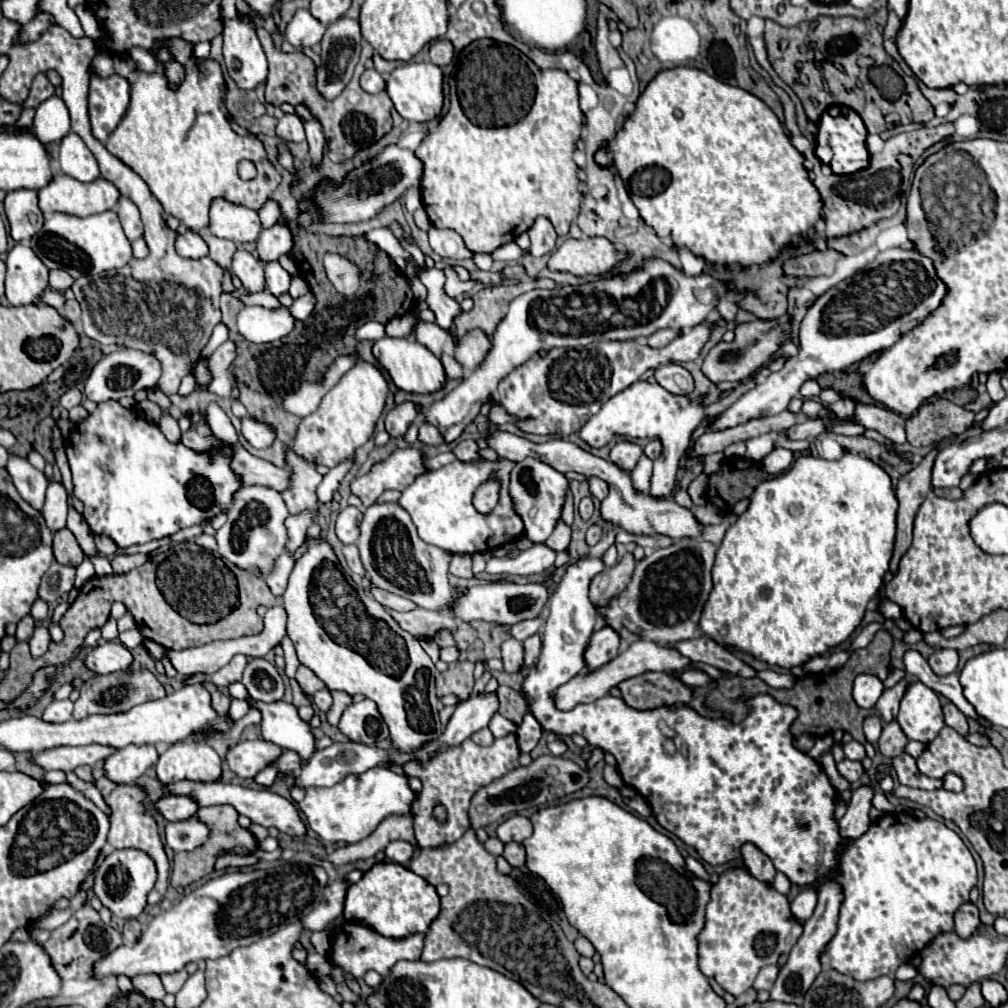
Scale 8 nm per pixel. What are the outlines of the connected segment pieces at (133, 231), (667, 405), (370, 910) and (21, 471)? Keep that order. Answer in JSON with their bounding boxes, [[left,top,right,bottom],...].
[[117,197,143,241],[579,381,707,497],[345,863,439,939],[7,457,47,509]]

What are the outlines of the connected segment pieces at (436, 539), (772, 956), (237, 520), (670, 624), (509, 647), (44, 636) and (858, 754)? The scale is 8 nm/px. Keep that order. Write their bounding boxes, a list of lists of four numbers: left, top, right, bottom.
[[399,459,523,553],[697,869,803,997],[217,487,289,575],[597,539,717,645],[501,639,523,673],[29,625,49,659],[843,741,865,761]]

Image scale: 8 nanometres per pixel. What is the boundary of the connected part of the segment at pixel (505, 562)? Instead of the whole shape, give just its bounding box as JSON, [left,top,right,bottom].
[487,545,557,575]

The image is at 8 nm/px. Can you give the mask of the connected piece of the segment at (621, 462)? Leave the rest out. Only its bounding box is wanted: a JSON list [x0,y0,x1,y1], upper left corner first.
[609,441,643,471]

